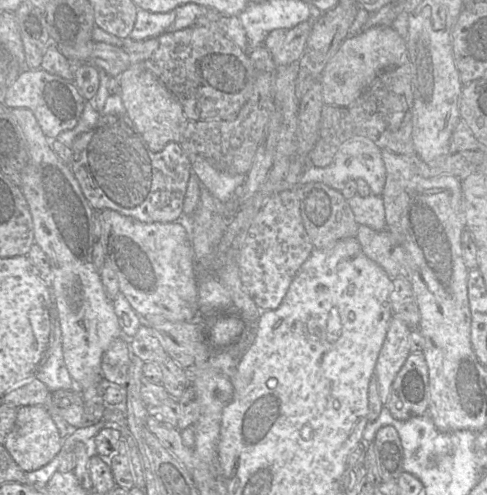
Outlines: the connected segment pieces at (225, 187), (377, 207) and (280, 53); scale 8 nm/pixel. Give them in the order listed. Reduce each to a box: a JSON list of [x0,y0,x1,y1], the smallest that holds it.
[[191,156,245,202],[347,194,386,231],[270,19,313,66]]

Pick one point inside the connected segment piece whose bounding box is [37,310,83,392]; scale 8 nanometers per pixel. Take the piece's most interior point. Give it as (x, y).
(54, 374)

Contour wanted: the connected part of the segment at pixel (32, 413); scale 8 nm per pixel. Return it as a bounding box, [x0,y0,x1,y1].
[4,405,63,472]

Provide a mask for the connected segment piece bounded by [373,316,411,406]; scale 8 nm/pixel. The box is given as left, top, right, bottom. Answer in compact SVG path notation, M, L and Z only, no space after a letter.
M395 316L391 318L373 371L383 406L388 401L396 375L411 353L410 333L411 329L405 322Z

